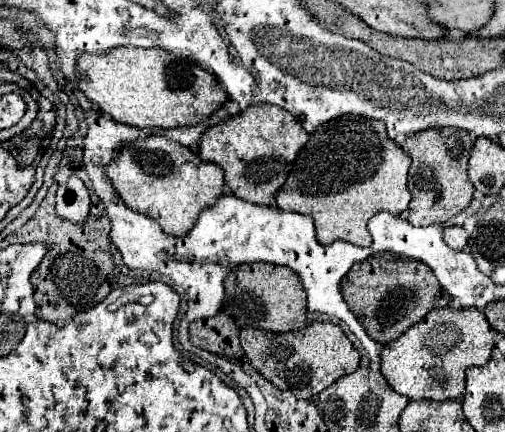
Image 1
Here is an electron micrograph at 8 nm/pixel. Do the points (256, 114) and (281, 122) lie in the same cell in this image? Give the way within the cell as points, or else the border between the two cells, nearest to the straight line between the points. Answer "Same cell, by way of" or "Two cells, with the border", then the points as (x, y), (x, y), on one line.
Same cell, by way of (267, 122)

